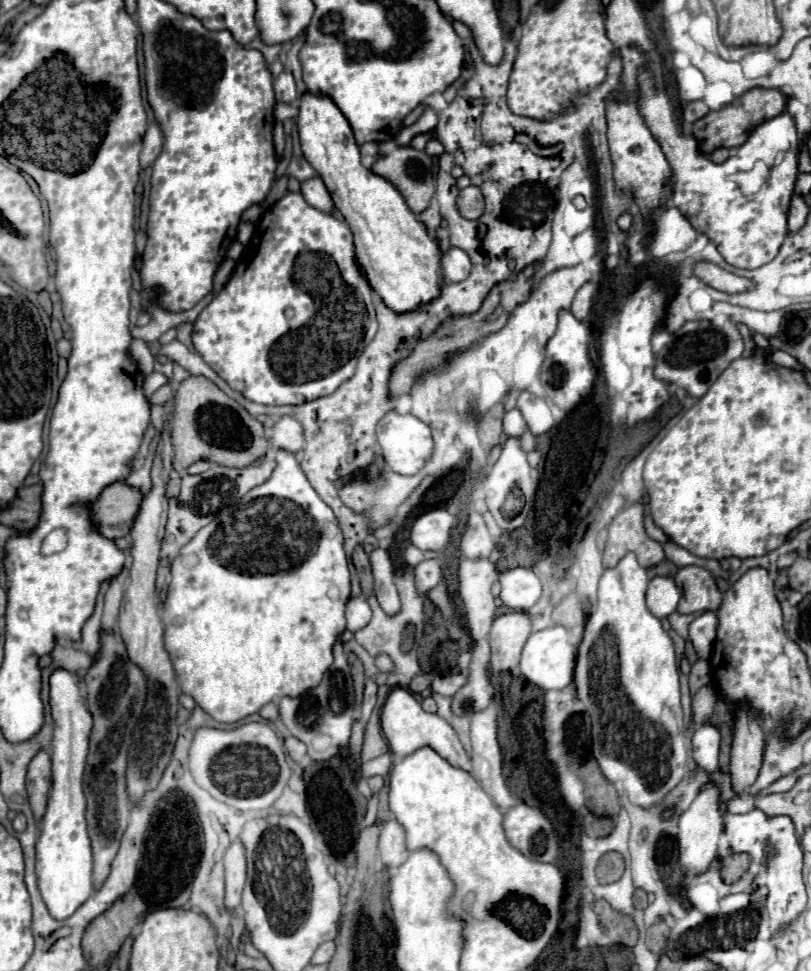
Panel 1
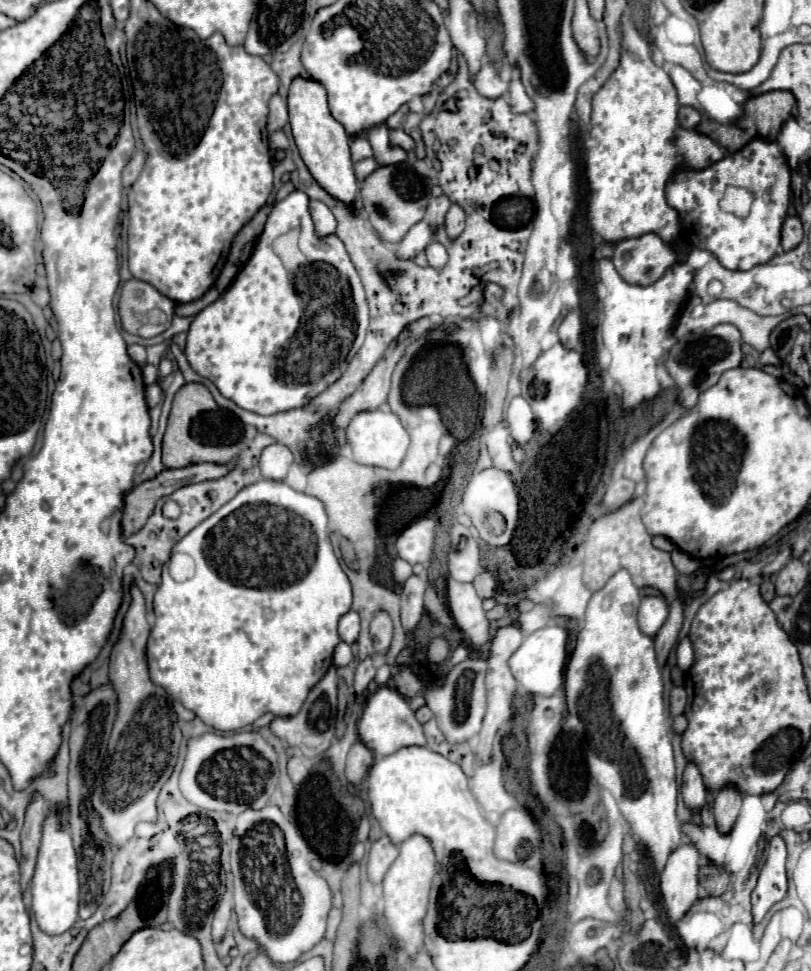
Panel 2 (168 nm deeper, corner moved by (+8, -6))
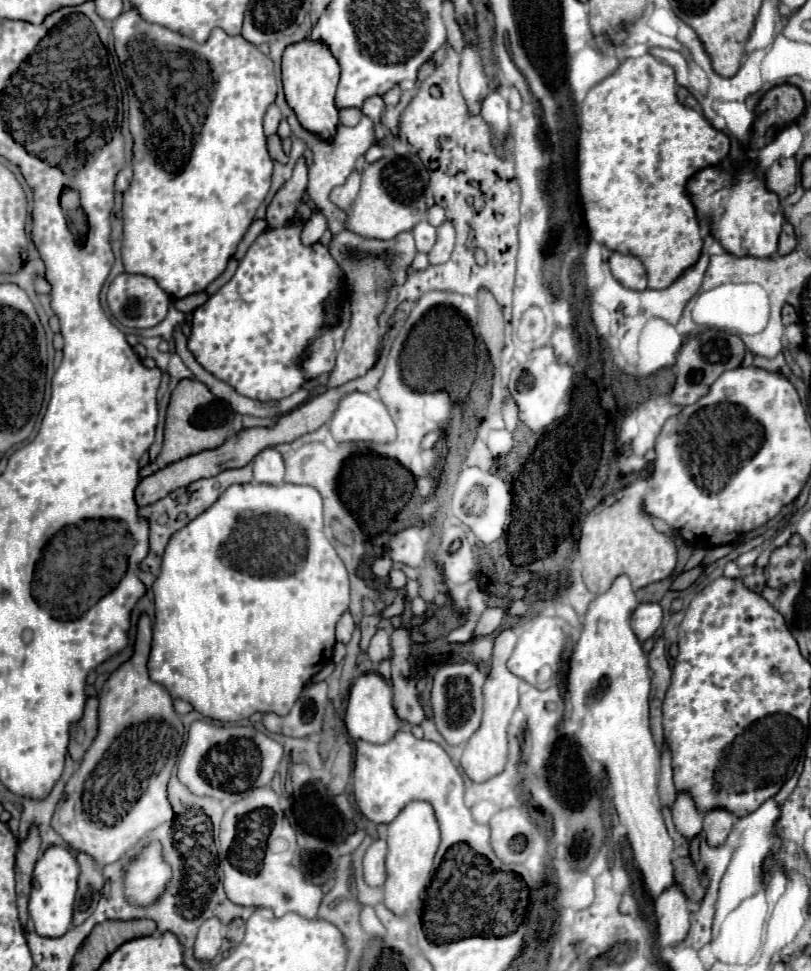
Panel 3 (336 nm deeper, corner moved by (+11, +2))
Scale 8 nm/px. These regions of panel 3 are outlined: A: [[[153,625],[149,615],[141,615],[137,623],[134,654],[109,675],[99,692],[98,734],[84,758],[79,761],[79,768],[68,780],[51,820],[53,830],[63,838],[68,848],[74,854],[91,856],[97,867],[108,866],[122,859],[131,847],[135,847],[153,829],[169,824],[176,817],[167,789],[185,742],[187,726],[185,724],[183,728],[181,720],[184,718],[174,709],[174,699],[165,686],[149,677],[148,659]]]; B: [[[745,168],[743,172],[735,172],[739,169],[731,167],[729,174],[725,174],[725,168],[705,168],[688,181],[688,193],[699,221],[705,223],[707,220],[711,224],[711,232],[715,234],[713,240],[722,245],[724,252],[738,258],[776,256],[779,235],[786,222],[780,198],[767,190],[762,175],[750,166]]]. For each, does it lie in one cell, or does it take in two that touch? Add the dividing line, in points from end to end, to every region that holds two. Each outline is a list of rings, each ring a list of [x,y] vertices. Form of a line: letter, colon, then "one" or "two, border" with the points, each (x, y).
A: one
B: one

